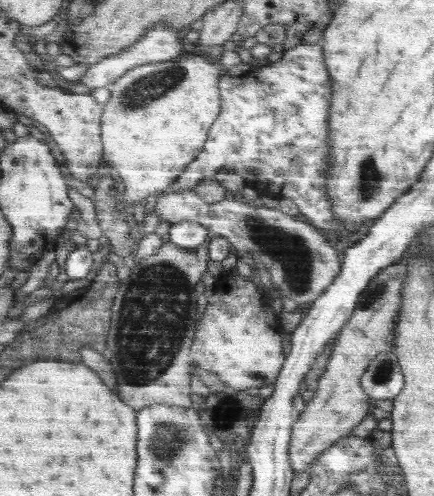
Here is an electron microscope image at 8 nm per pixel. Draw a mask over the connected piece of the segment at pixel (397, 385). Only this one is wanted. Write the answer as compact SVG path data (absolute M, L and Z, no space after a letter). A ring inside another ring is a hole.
M394 350L382 352L372 360L362 379L363 389L374 400L394 400L406 386Z

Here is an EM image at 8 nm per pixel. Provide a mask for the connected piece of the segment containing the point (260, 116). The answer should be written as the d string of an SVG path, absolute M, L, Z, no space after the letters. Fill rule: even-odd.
M321 41L315 44L304 44L300 47L292 48L288 51L283 51L282 58L275 63L270 63L266 66L258 66L252 68L250 71L239 76L231 76L226 74L221 80L220 90L223 93L223 111L219 116L219 119L215 122L215 126L212 127L211 134L208 139L207 146L200 153L200 156L192 164L188 165L186 171L180 178L176 179L176 183L172 187L166 188L166 191L162 191L160 196L164 194L174 194L174 192L180 192L180 190L190 190L190 188L196 188L200 182L205 179L212 179L217 176L219 172L224 170L236 171L244 176L246 180L246 186L253 188L261 196L266 195L275 197L277 199L290 198L306 221L312 223L315 227L318 227L320 231L331 231L335 234L343 234L341 230L344 230L344 224L342 220L336 220L335 210L332 209L331 197L328 196L328 186L325 182L328 180L328 167L332 167L332 164L328 164L328 109L330 109L330 97L334 92L331 79L326 70L326 64L324 64L324 52Z

